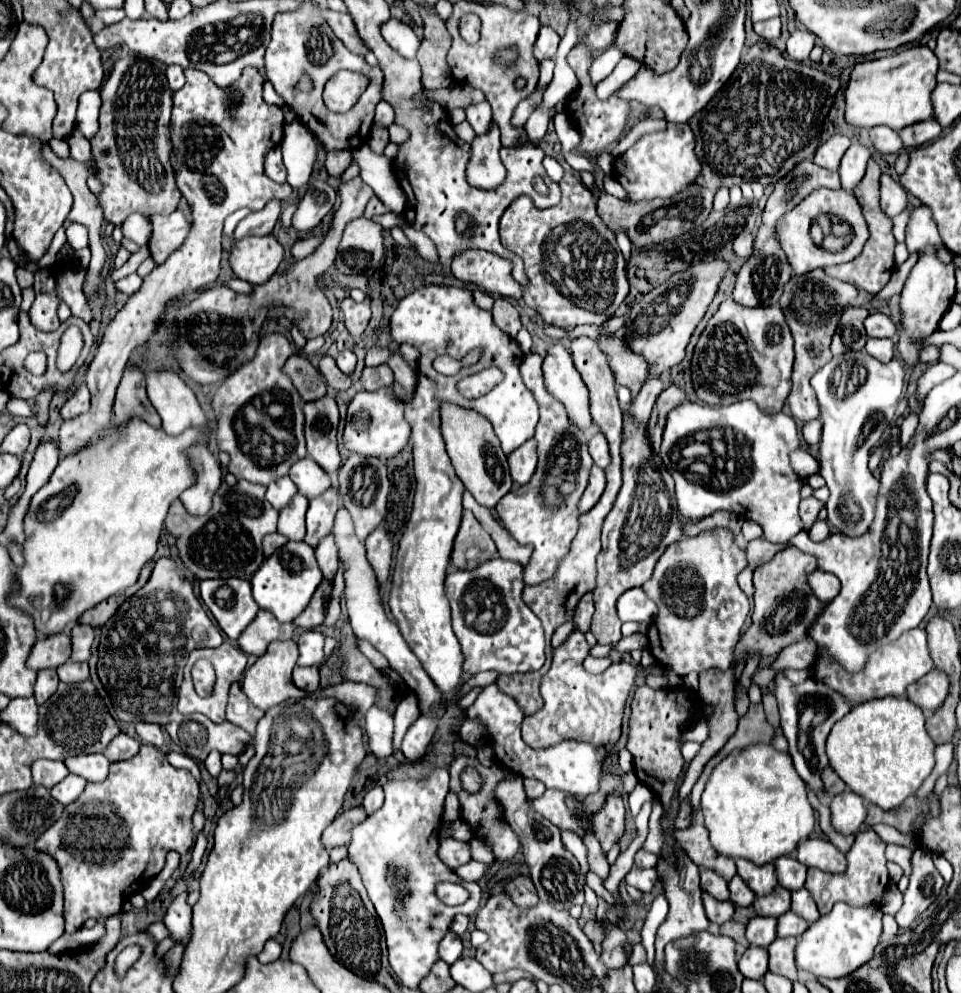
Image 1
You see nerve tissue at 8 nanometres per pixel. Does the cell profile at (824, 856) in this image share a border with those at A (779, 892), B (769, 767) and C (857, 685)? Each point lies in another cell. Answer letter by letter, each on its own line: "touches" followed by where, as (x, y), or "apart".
A: apart
B: touches (799, 843)
C: apart

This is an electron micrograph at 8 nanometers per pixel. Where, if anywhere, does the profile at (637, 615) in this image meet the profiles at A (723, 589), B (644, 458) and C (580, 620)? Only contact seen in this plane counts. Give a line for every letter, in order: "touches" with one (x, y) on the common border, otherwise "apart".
A: touches (651, 599)
B: touches (618, 599)
C: apart

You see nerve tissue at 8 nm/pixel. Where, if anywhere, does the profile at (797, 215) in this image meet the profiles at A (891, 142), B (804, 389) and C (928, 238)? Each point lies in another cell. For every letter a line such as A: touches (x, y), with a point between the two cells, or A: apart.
A: apart
B: touches (809, 272)
C: apart

